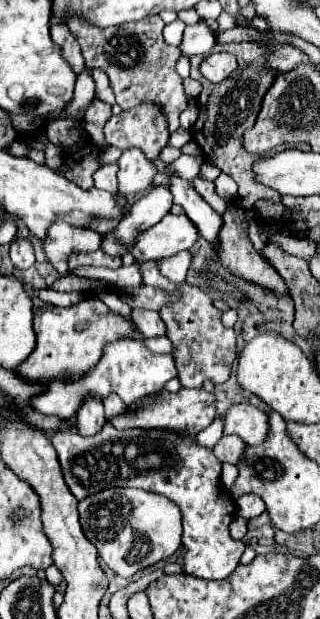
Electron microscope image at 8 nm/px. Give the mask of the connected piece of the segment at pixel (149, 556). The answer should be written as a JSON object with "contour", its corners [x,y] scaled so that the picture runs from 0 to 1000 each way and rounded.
{"contour":[[[334,788],[247,811],[259,863],[303,885],[322,908],[384,934],[541,898],[566,882],[566,827],[516,801],[428,788]]]}

